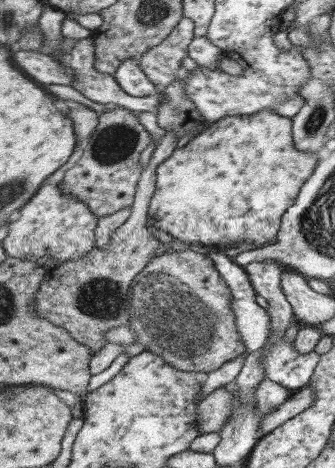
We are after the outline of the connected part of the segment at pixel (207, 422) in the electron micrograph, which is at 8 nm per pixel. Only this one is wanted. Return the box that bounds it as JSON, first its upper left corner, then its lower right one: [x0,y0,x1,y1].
[196,384,232,435]

